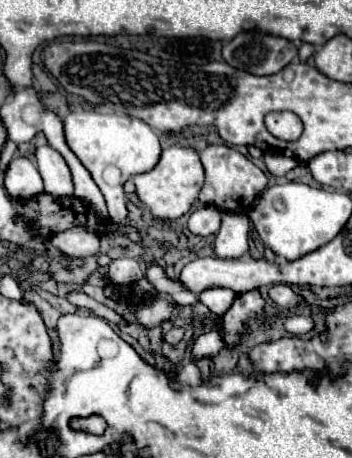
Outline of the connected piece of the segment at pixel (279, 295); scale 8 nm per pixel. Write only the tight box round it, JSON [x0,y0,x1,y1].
[269,285,299,307]

